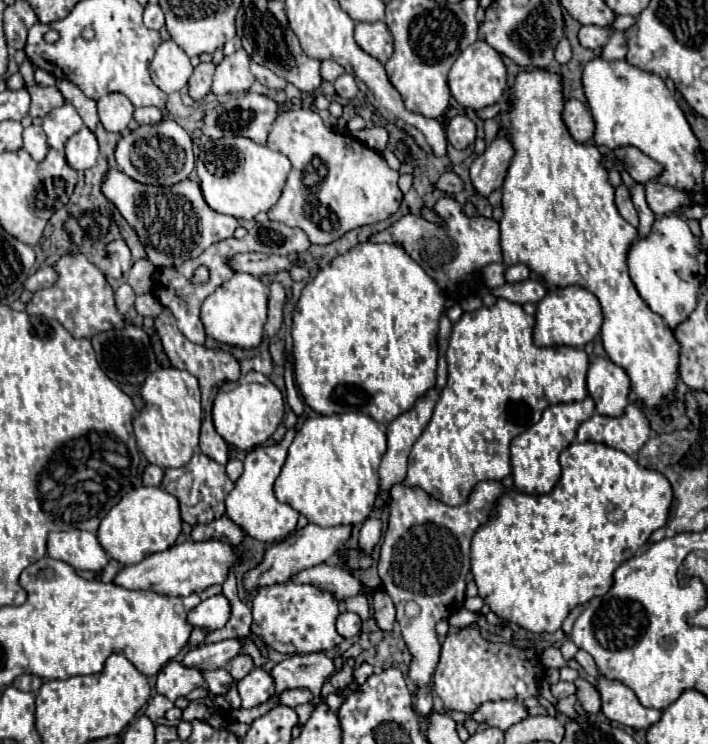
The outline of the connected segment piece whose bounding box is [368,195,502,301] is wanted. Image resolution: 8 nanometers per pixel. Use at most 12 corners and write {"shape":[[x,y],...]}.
{"shape":[[444,195],[442,225],[404,215],[372,243],[400,245],[444,291],[476,295],[502,263],[500,225]]}

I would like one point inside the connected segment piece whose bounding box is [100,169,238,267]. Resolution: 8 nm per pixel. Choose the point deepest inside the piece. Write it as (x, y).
(174, 224)

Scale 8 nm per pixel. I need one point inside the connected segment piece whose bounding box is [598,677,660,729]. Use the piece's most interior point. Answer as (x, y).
(620, 704)

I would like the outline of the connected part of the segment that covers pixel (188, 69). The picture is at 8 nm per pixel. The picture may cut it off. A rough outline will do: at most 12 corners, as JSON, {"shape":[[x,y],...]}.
{"shape":[[170,39],[152,63],[152,81],[164,91],[180,91],[190,75],[188,55]]}

